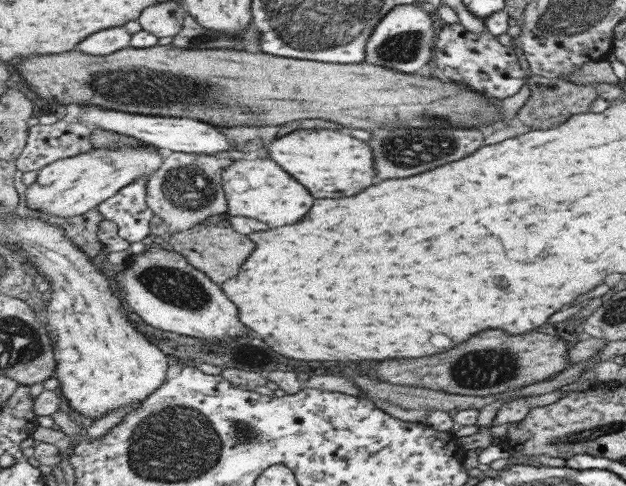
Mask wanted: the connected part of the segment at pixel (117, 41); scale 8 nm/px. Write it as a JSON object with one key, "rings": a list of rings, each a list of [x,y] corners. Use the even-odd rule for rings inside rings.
{"rings":[[[111,28],[111,30],[97,32],[95,36],[89,36],[75,50],[81,50],[81,52],[93,54],[93,56],[107,56],[107,54],[113,54],[117,50],[130,48],[131,36],[132,34],[129,34],[125,28]]]}

